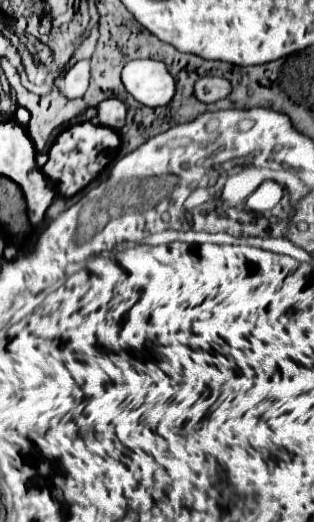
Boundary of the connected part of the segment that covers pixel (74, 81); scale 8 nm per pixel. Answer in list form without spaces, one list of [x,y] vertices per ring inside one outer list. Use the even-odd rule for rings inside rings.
[[[87,60],[75,62],[59,80],[57,86],[59,86],[59,92],[67,98],[81,98],[89,86],[89,62]]]

